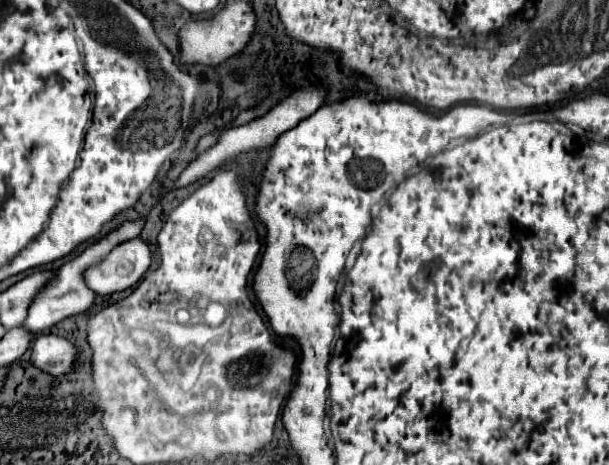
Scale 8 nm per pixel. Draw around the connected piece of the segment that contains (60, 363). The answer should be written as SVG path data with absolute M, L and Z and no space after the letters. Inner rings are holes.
M38 335L32 345L32 361L50 375L68 375L74 371L78 349L64 337Z

